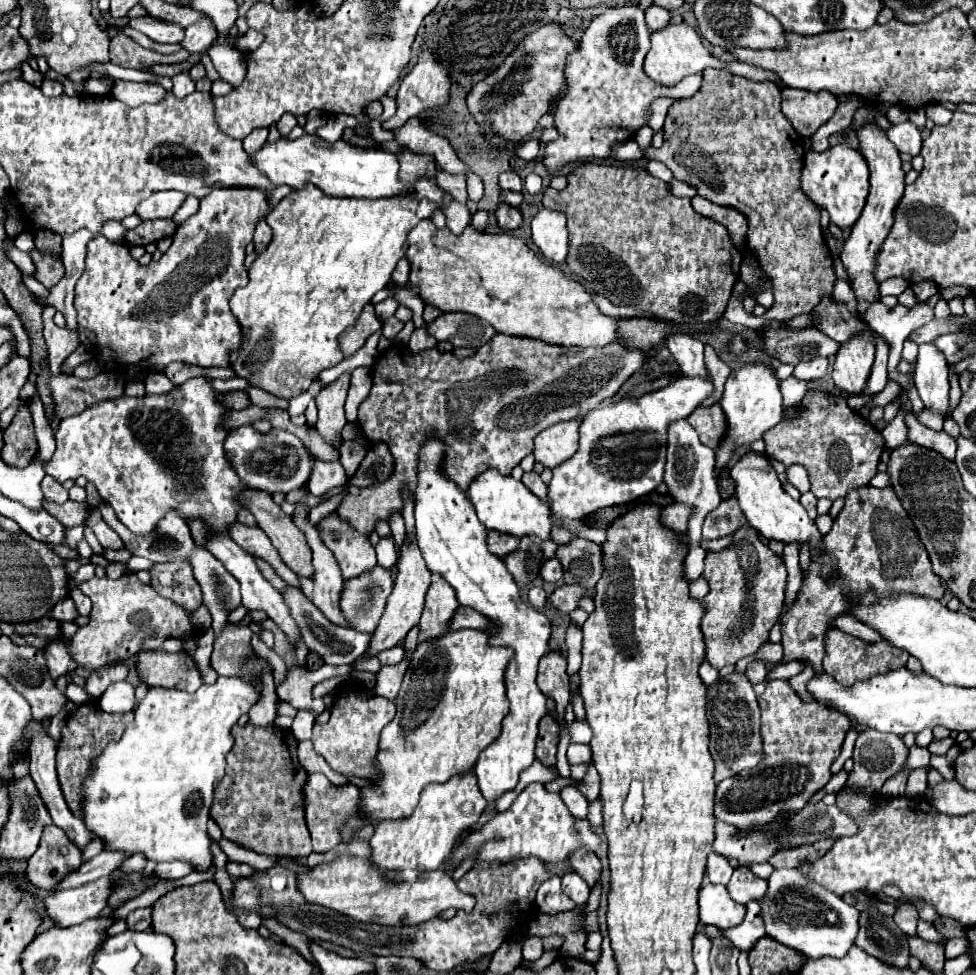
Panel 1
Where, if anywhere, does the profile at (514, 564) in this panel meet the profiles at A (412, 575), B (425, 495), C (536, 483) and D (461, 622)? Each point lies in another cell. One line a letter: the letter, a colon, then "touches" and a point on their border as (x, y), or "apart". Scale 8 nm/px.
A: apart
B: touches (510, 573)
C: apart
D: apart

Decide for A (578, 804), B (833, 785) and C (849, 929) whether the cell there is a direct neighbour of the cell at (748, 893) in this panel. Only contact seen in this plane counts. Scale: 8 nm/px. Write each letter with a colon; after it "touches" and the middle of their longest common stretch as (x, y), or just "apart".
A: apart
B: apart
C: touches (766, 892)

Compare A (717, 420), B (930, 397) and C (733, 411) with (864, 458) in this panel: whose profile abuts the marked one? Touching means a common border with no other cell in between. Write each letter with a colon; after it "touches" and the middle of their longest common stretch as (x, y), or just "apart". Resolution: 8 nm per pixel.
A: apart
B: apart
C: touches (772, 426)

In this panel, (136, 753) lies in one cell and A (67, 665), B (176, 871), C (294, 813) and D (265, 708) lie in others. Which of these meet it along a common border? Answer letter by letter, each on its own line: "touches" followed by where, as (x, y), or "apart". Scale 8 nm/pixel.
A: apart
B: touches (179, 860)
C: touches (224, 769)
D: touches (262, 688)

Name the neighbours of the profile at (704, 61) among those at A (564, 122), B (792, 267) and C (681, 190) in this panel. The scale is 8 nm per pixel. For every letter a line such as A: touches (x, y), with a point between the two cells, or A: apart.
A: touches (652, 78)
B: touches (743, 76)
C: apart

